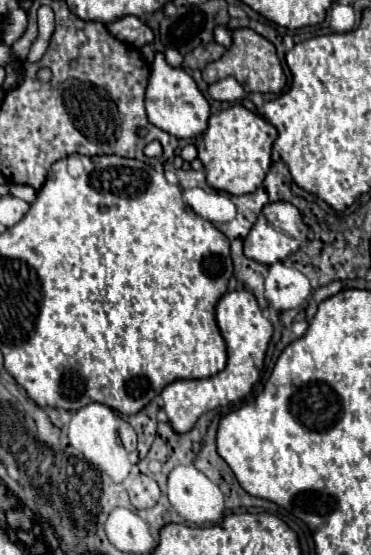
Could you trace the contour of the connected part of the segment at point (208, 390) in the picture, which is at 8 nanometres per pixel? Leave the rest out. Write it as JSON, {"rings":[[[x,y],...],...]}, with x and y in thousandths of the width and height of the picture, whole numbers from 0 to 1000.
{"rings":[[[636,523],[604,530],[582,551],[582,580],[615,623],[609,663],[593,674],[550,685],[474,685],[453,692],[431,710],[442,721],[437,739],[447,742],[453,764],[464,768],[464,775],[474,775],[474,782],[501,782],[507,775],[518,775],[528,757],[561,739],[652,721],[701,681],[701,667],[712,659],[717,631],[733,609],[733,584],[706,566],[685,530],[674,523]]]}

